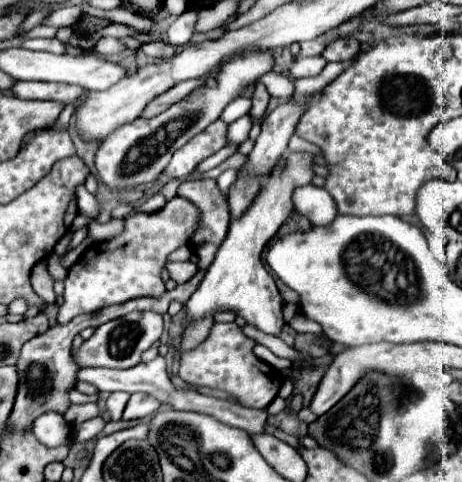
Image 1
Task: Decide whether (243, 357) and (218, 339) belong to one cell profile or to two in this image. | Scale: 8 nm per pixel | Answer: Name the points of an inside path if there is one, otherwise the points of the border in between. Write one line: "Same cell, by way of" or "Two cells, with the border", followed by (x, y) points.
Same cell, by way of (223, 350)

